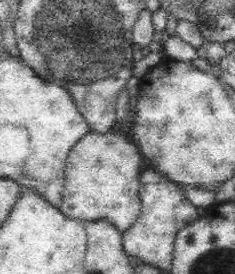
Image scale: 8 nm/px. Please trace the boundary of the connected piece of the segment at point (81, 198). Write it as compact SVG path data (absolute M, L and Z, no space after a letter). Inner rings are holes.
M117 132L107 136L85 134L67 158L59 213L84 224L105 220L121 235L125 233L135 223L141 207L138 192L141 155L135 144Z

